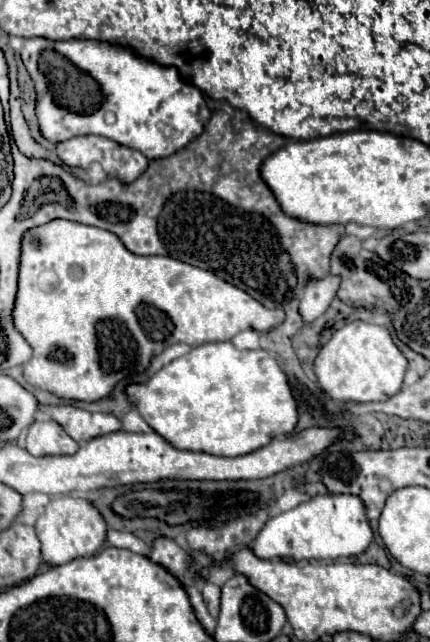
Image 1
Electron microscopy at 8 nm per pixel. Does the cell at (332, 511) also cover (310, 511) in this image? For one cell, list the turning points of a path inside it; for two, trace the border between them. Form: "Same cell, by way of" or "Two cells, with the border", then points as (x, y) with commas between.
Same cell, by way of (321, 505)

